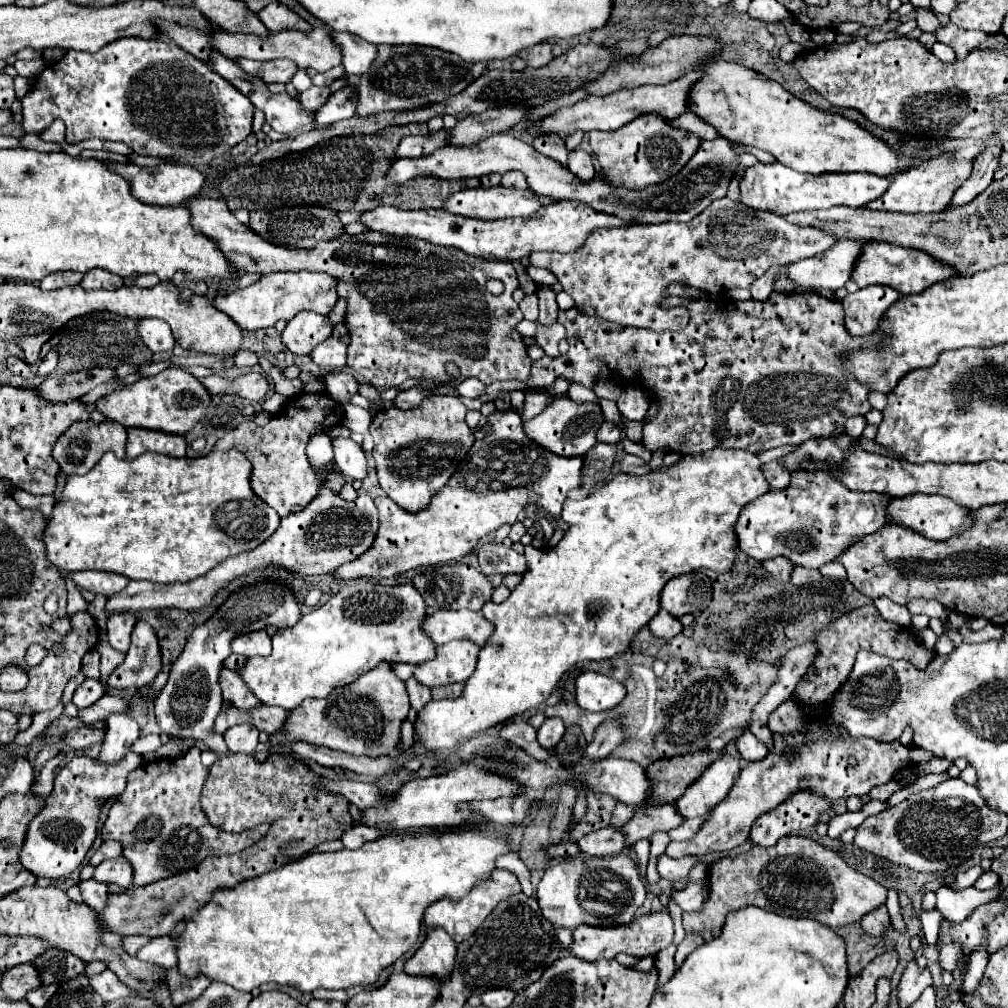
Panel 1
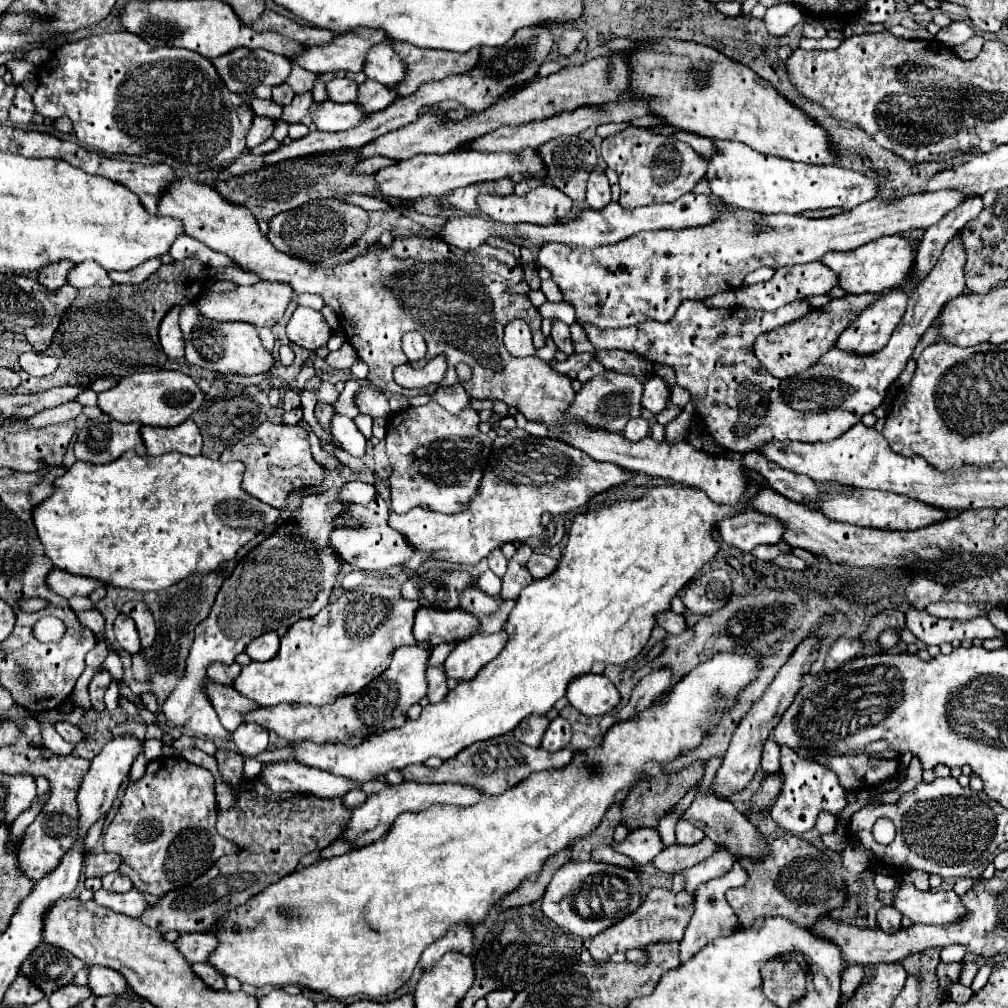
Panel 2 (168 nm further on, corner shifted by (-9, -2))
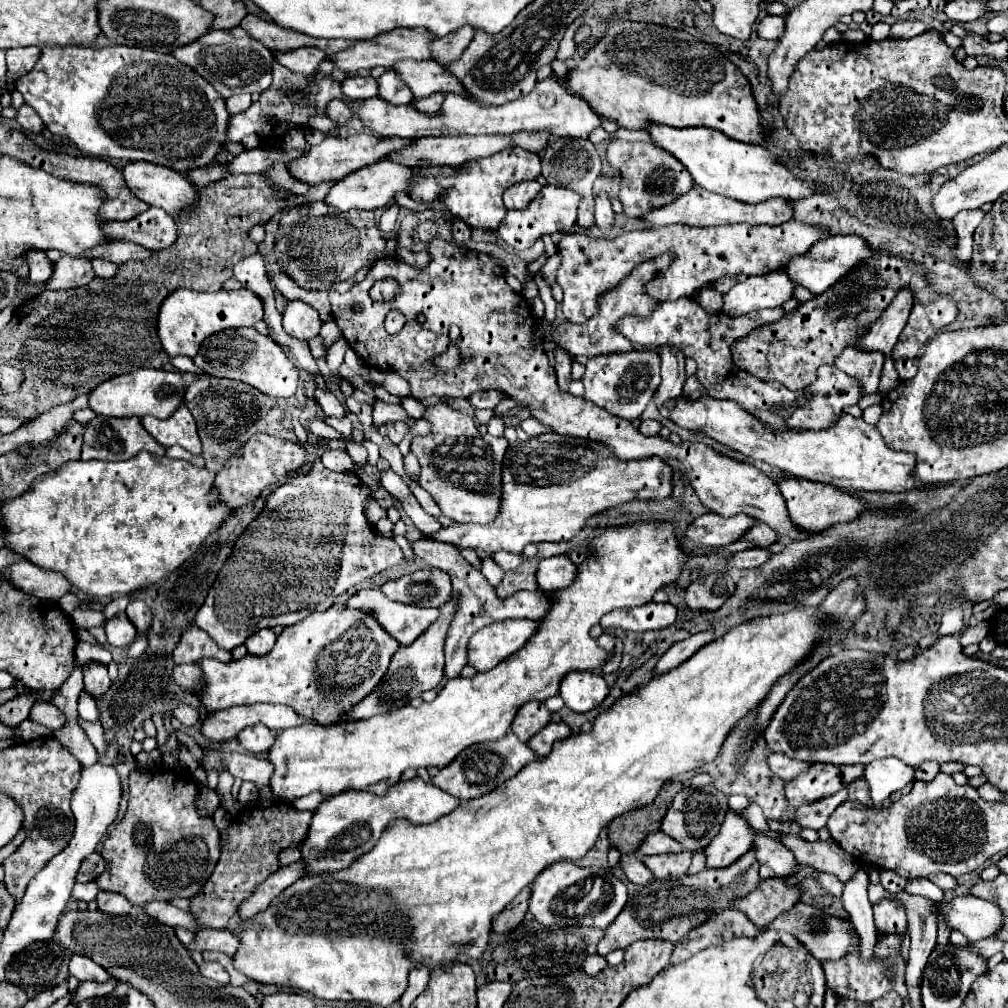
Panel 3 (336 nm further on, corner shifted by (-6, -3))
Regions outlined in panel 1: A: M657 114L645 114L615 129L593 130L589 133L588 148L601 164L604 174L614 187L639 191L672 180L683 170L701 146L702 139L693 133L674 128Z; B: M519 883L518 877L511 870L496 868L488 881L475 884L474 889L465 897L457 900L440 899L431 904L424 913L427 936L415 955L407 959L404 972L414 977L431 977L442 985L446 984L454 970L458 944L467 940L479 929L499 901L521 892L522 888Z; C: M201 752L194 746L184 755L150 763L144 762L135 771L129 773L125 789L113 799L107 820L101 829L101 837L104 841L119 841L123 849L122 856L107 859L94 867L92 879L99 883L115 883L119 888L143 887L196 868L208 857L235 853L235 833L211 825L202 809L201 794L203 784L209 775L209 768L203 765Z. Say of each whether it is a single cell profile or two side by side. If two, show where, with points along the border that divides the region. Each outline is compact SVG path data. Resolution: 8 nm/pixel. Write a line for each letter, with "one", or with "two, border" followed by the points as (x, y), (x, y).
A: one
B: two, border (428, 930), (440, 927), (457, 944)
C: two, border (121, 856), (129, 863), (132, 869), (132, 885)

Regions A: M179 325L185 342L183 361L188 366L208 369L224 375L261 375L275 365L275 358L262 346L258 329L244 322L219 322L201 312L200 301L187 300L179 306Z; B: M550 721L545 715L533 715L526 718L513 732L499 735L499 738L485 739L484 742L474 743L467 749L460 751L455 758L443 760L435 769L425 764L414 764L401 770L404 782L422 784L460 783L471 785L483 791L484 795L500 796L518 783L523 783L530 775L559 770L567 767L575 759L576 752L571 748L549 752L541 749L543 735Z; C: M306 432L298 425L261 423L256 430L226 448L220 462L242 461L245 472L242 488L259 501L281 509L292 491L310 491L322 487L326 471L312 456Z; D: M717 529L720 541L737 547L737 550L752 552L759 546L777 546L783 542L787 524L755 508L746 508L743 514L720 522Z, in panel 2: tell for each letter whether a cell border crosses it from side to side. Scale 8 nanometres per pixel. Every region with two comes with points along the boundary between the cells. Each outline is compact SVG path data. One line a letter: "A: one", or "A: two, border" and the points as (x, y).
A: one
B: two, border (513, 732), (521, 742), (540, 748)
C: one
D: one

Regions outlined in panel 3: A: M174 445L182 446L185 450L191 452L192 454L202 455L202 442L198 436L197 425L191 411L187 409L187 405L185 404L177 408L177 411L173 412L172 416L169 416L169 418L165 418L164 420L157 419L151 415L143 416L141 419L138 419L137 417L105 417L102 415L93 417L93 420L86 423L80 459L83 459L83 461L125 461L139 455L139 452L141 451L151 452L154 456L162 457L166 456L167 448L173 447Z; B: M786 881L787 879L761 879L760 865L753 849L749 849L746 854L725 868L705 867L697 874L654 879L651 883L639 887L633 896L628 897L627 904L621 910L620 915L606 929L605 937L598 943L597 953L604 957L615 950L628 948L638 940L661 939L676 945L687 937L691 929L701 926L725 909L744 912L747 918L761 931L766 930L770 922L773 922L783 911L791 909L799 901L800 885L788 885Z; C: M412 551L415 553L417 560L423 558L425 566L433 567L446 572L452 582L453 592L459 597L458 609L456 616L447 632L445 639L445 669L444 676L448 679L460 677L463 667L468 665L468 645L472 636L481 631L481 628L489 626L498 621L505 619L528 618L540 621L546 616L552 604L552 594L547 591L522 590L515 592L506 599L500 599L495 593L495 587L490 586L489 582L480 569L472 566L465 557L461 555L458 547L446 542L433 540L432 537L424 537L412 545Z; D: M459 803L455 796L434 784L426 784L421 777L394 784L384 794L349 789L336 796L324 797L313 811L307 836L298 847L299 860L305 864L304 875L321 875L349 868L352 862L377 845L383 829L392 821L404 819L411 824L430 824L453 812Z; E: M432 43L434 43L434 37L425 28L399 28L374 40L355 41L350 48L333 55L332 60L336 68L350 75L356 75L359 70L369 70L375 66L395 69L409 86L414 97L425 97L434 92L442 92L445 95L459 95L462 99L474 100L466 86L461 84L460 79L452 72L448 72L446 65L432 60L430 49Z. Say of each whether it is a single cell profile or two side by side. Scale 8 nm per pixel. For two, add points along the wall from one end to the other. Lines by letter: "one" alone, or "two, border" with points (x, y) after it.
A: two, border (141, 419), (140, 423), (144, 429), (166, 449)
B: two, border (762, 879), (755, 889), (744, 895), (732, 908)
C: one
D: one
E: two, border (431, 60), (404, 60), (393, 68)

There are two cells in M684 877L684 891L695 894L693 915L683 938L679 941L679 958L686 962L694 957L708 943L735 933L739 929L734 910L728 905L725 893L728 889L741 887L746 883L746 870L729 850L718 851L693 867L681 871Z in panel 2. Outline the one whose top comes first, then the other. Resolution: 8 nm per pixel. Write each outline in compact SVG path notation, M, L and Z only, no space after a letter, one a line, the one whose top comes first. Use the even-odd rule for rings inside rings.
M729 850L718 851L697 865L681 871L684 877L683 890L687 894L693 894L698 885L725 875L735 860L736 857Z
M737 859L732 867L725 872L725 875L717 879L708 880L707 883L698 885L695 889L693 900L693 915L687 925L683 938L679 941L679 958L686 962L694 957L708 943L735 933L739 929L734 910L728 905L725 893L728 889L741 887L746 883L746 870L740 865Z

